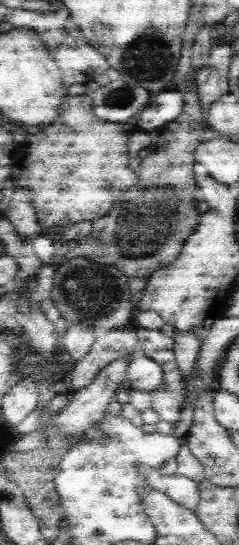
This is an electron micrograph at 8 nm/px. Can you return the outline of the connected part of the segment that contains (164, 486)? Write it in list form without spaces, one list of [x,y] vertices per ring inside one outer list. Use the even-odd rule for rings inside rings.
[[[149,468],[141,471],[148,479],[148,487],[163,492],[171,498],[171,501],[195,513],[200,502],[200,489],[197,482],[178,474],[162,477],[156,470]]]

